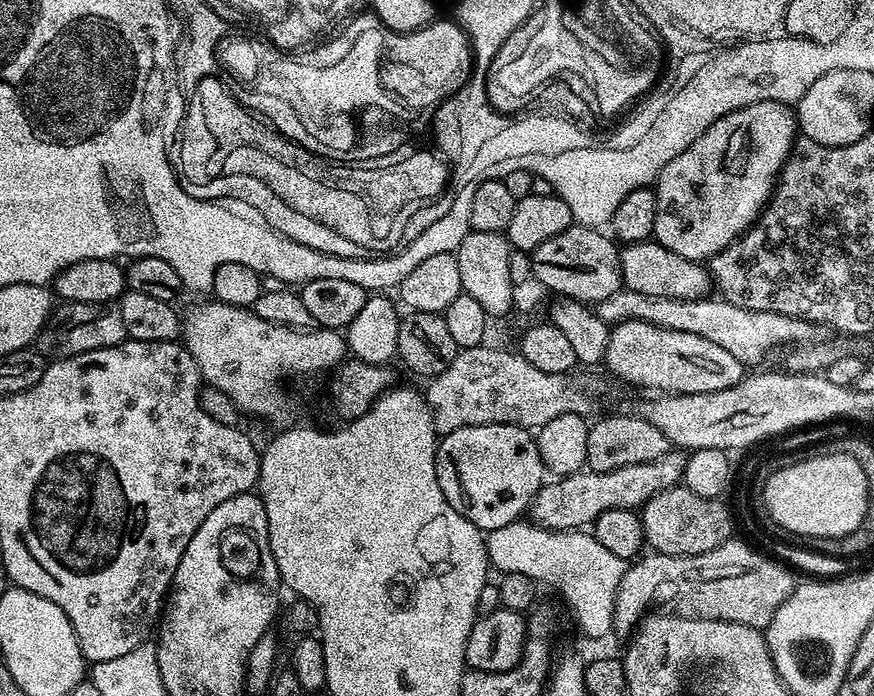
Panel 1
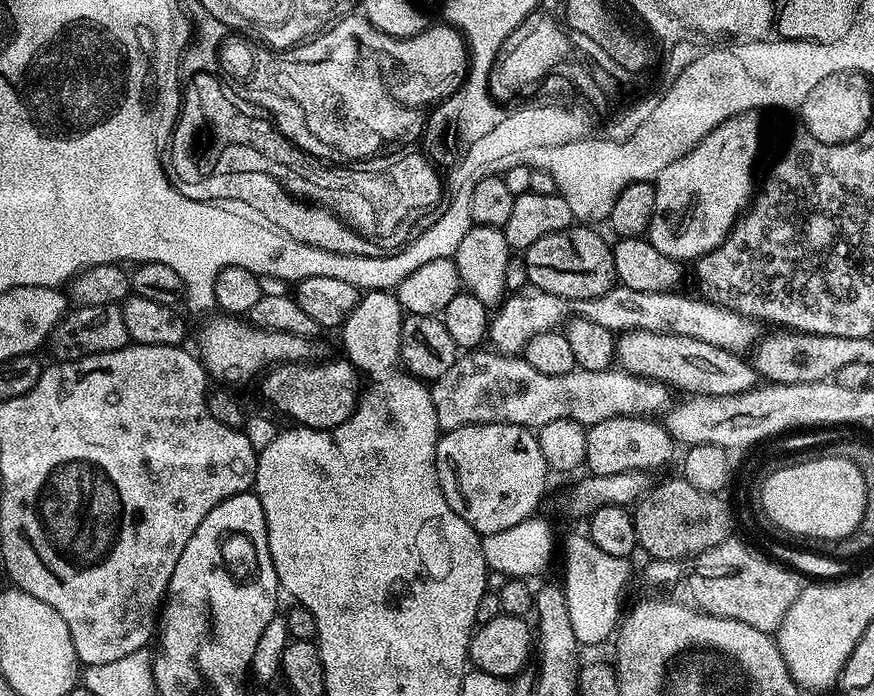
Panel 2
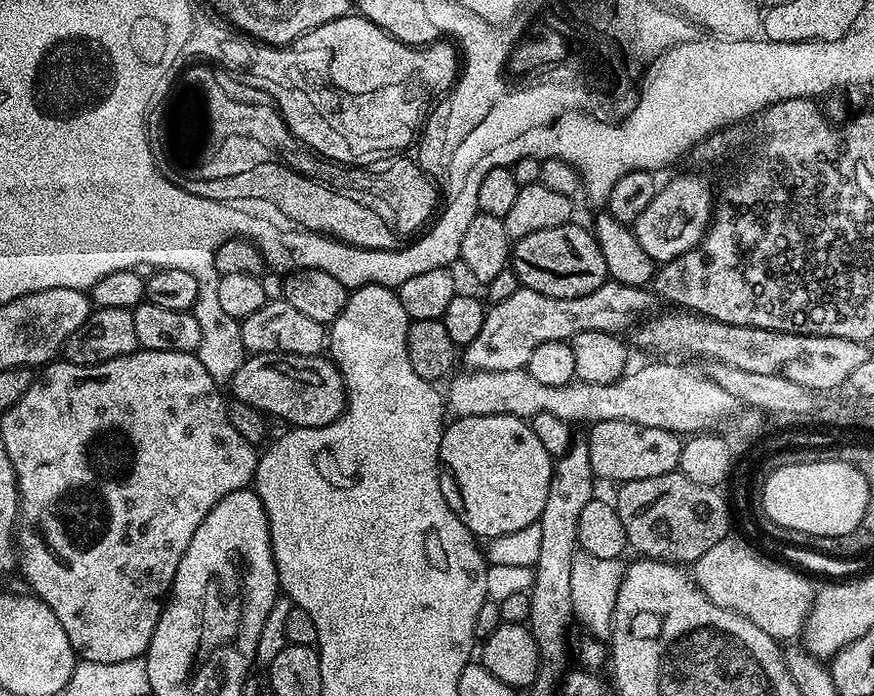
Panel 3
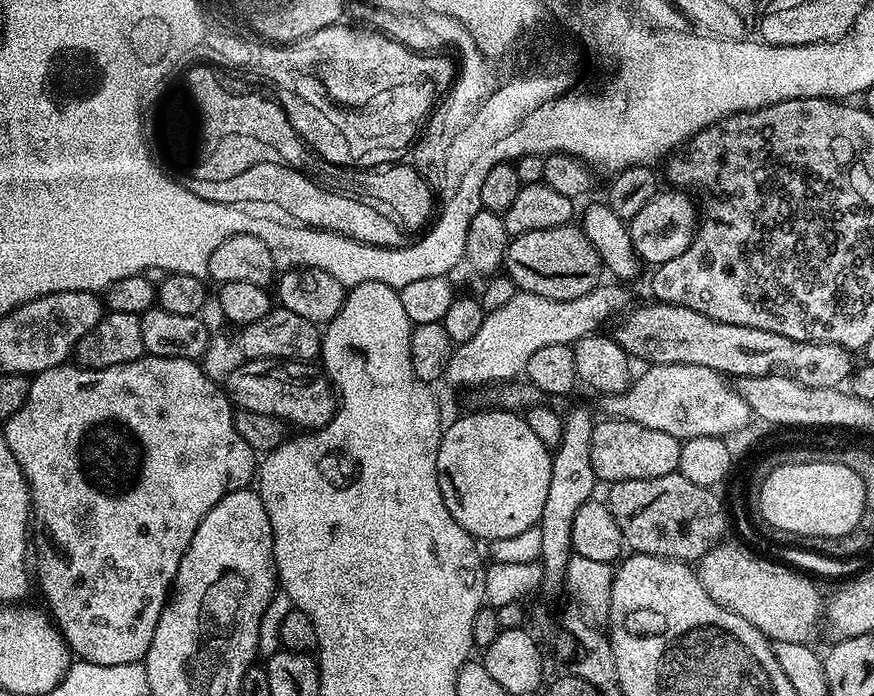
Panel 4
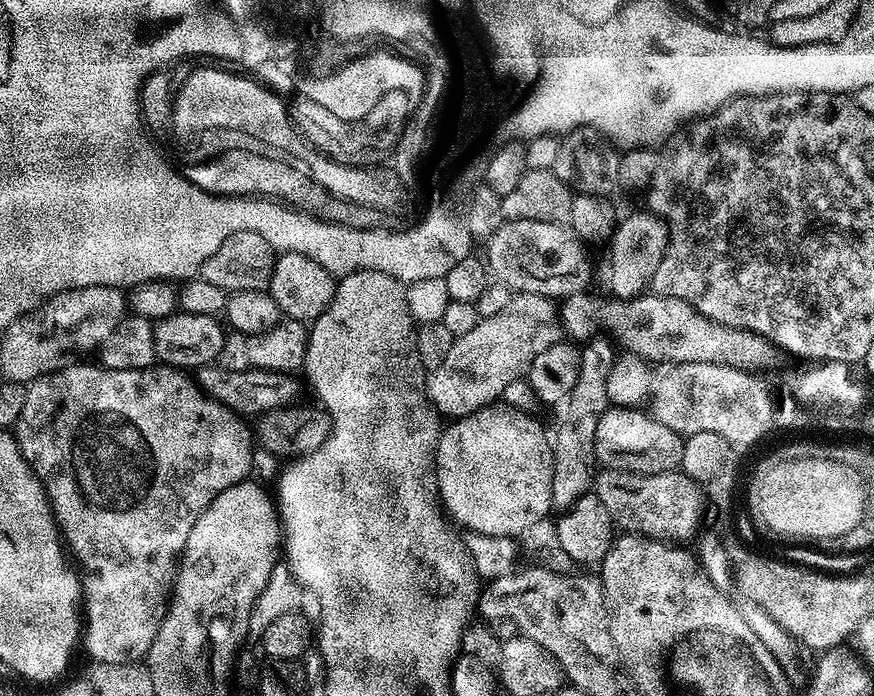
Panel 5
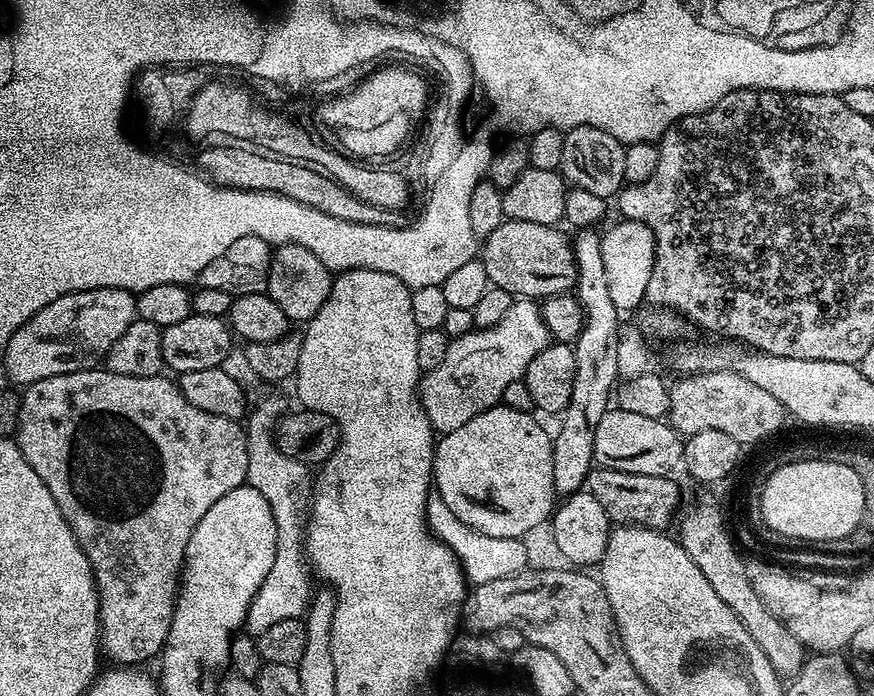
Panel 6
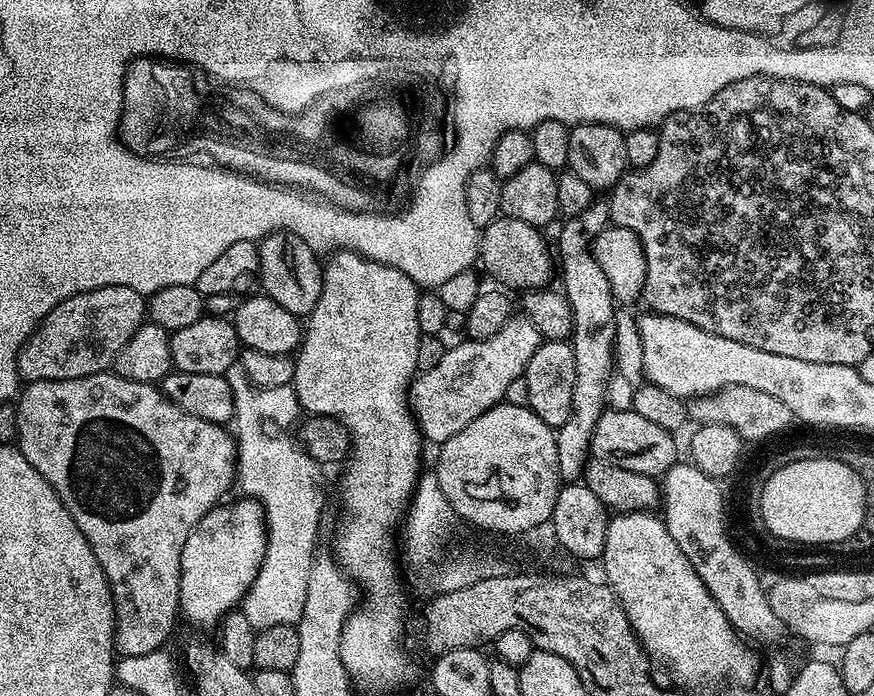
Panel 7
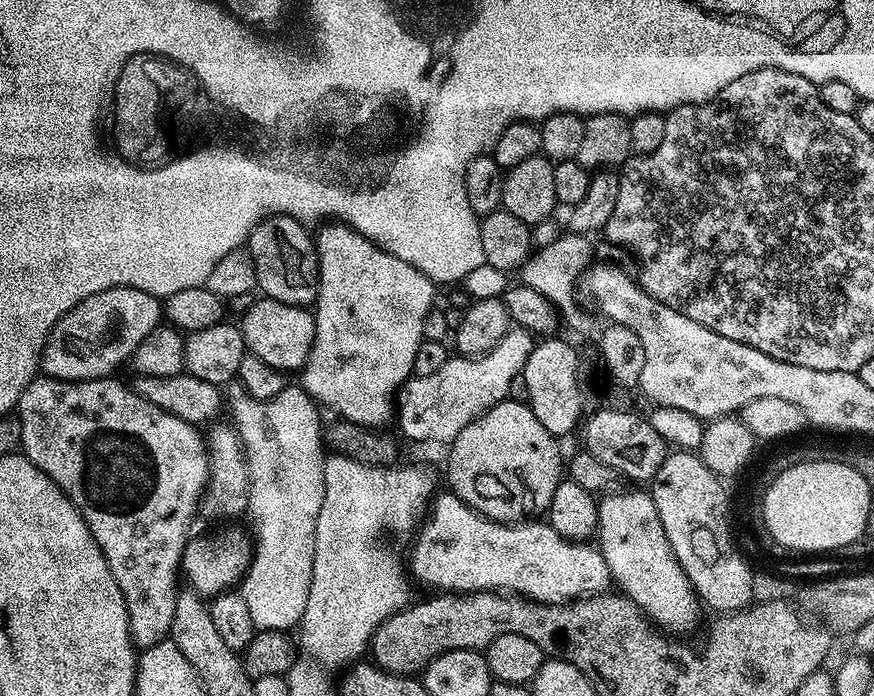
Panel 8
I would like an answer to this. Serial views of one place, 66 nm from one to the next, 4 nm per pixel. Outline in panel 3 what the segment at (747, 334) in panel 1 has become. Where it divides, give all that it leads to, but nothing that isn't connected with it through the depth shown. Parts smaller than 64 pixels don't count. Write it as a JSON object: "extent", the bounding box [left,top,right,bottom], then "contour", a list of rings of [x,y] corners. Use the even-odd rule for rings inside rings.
{"extent":[463,278,652,372],"contour":[[[611,278],[598,286],[598,290],[578,298],[550,298],[521,286],[510,298],[487,309],[486,322],[482,322],[478,338],[463,345],[463,367],[474,372],[527,369],[530,354],[534,354],[542,342],[571,341],[573,336],[583,332],[623,333],[623,328],[631,329],[649,311],[652,300],[651,291],[619,284]]]}

